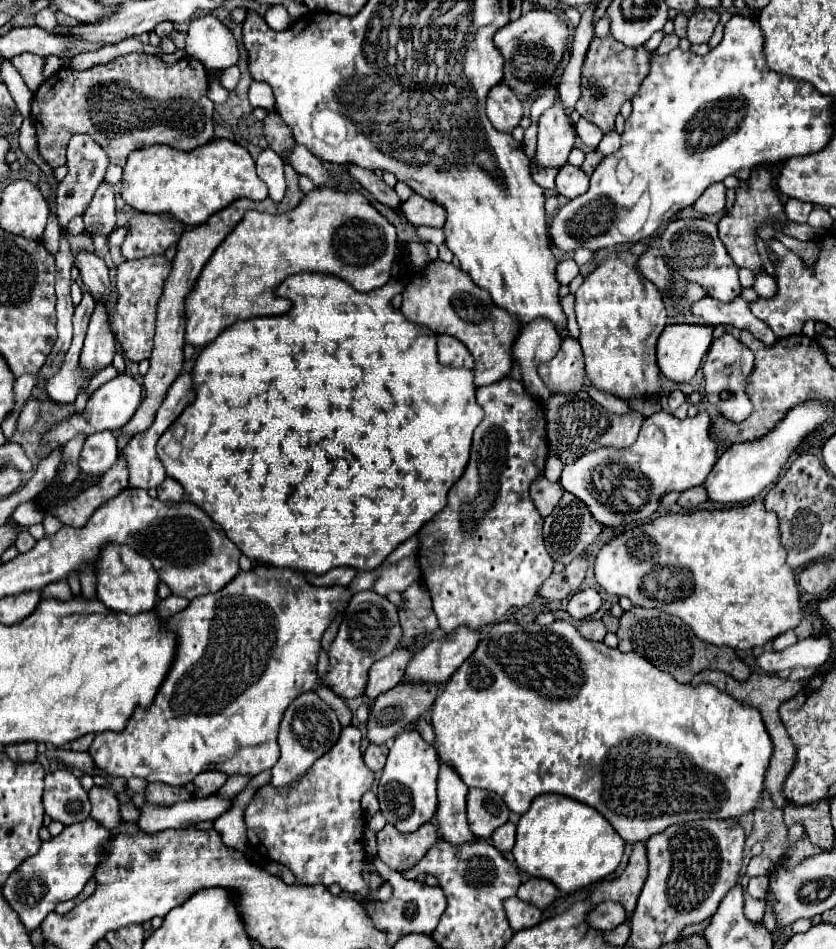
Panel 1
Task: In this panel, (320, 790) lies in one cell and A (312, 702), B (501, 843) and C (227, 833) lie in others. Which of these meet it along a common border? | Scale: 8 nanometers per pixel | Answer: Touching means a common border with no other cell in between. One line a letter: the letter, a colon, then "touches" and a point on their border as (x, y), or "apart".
A: touches (312, 764)
B: apart
C: touches (243, 811)

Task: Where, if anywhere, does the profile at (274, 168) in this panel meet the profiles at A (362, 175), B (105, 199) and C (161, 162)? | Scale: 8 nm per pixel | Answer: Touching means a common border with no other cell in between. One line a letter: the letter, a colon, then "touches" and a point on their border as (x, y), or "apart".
A: apart
B: apart
C: touches (261, 178)

